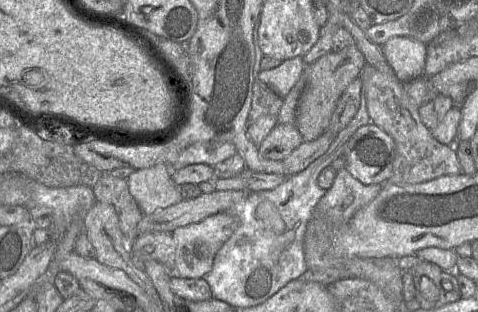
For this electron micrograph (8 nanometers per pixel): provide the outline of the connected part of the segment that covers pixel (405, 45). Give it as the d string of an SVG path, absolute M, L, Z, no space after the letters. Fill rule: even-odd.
M395 36L387 40L382 48L388 64L402 83L423 76L425 44L409 37Z

